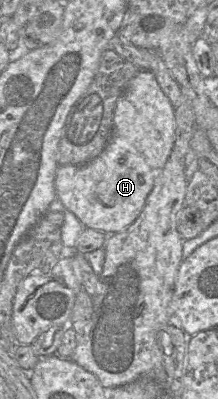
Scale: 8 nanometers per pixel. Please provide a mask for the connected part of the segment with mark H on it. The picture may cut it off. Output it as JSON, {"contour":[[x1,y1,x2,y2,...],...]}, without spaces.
{"contour":[[139,71,119,97,113,133,103,152,83,165,59,165,57,197,85,228,105,233,125,230,140,215,175,141,175,111,153,72]]}

